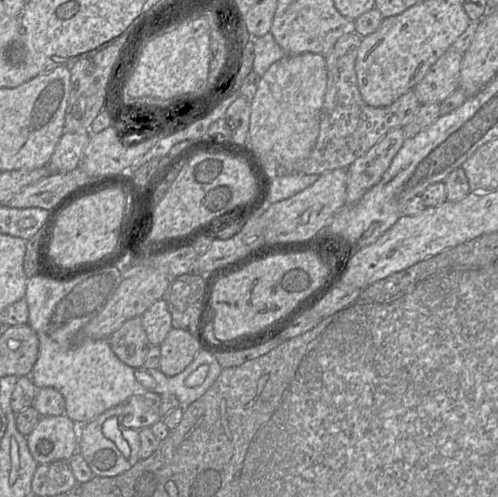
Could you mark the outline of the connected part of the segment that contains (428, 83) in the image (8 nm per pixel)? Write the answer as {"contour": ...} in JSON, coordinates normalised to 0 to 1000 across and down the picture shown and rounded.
{"contour":[[[902,97],[831,175],[845,209],[886,207],[924,171],[930,109]]]}

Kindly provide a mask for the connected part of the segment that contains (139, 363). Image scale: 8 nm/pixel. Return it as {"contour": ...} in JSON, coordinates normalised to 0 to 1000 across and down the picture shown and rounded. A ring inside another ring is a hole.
{"contour":[[[283,636],[253,646],[217,682],[219,694],[249,732],[285,740],[303,698],[285,654]]]}

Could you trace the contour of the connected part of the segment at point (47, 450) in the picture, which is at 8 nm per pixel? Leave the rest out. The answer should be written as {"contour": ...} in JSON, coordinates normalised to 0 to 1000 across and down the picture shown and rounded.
{"contour":[[[133,833],[82,839],[54,877],[58,907],[76,934],[139,928],[157,907],[157,867]]]}

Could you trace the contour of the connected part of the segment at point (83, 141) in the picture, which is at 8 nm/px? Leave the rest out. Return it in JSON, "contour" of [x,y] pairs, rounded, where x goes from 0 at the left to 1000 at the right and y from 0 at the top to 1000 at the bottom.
{"contour":[[[129,266],[96,330],[102,348],[135,348],[157,338],[181,280],[177,268]]]}

